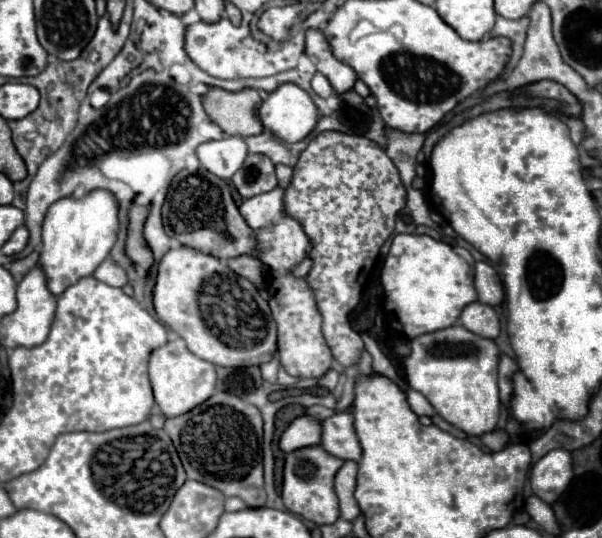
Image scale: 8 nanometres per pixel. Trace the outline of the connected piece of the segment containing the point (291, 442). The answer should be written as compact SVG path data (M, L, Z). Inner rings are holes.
M299 416L295 418L289 428L283 432L279 440L279 448L287 454L305 446L315 446L321 442L321 420L313 416Z

